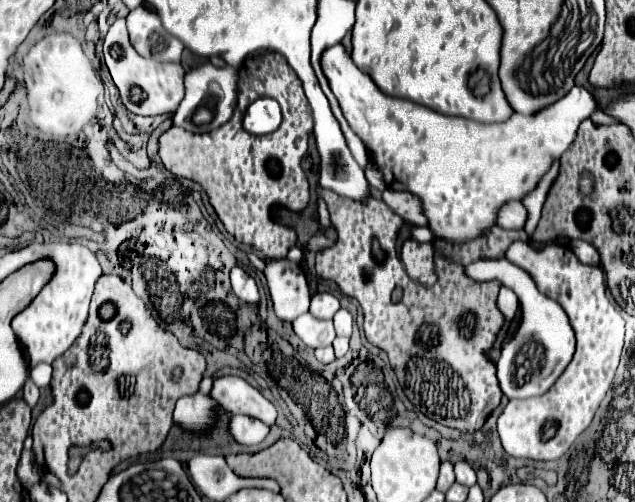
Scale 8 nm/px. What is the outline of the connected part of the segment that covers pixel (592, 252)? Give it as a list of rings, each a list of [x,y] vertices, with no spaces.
[[[574,241],[574,253],[586,265],[600,265],[596,249],[590,243],[586,243],[586,241]]]

